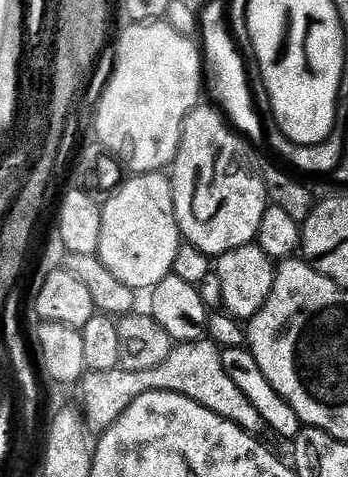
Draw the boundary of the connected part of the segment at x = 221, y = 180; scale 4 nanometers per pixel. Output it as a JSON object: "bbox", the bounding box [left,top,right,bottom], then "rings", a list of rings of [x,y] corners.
{"bbox":[171,103,267,259],"rings":[[[201,103],[193,108],[183,123],[177,158],[171,166],[171,180],[175,215],[182,238],[188,244],[199,247],[199,251],[203,251],[211,259],[216,259],[227,251],[235,251],[235,247],[256,242],[267,206],[267,194],[263,179],[257,170],[255,156],[253,157],[252,151],[249,150],[250,142],[231,128],[220,108],[212,109],[205,104]]]}

